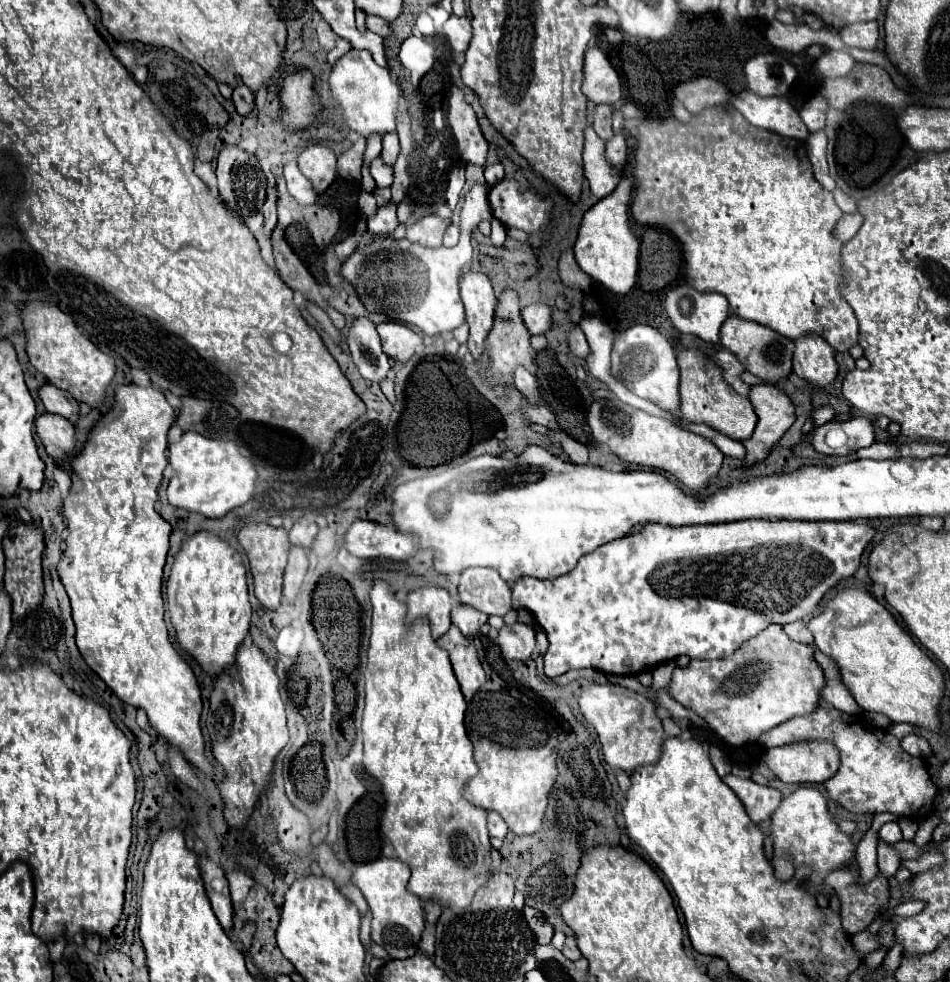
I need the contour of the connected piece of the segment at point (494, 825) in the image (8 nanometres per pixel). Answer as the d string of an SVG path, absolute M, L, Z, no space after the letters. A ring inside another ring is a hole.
M489 811L489 813L487 813L487 829L489 829L489 837L499 837L499 839L503 839L503 837L507 835L507 825L505 825L505 821L501 819L501 815L495 813L495 811Z

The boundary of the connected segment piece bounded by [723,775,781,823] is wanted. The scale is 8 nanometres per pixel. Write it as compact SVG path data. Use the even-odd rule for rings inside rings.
M725 775L723 781L743 801L745 811L751 817L753 823L767 821L771 817L771 813L781 803L781 793L777 789L773 789L773 787L763 787L763 785L757 785L751 779L737 777L737 775Z

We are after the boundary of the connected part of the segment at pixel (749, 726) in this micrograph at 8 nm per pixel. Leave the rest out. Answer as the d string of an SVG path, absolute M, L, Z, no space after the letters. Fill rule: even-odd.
M769 625L759 635L745 641L731 657L719 661L701 661L693 659L689 667L675 669L673 679L669 683L669 693L683 707L695 711L699 717L707 721L707 725L721 735L725 741L757 741L761 733L771 731L775 725L789 721L793 717L811 715L821 701L821 689L825 687L823 669L813 659L813 649L809 645L797 643L789 639L781 625Z

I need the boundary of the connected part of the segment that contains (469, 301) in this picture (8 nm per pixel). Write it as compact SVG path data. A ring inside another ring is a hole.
M467 271L459 279L459 291L465 305L465 315L469 323L467 347L475 359L481 357L485 347L485 337L493 325L495 313L495 293L491 281L481 271Z

